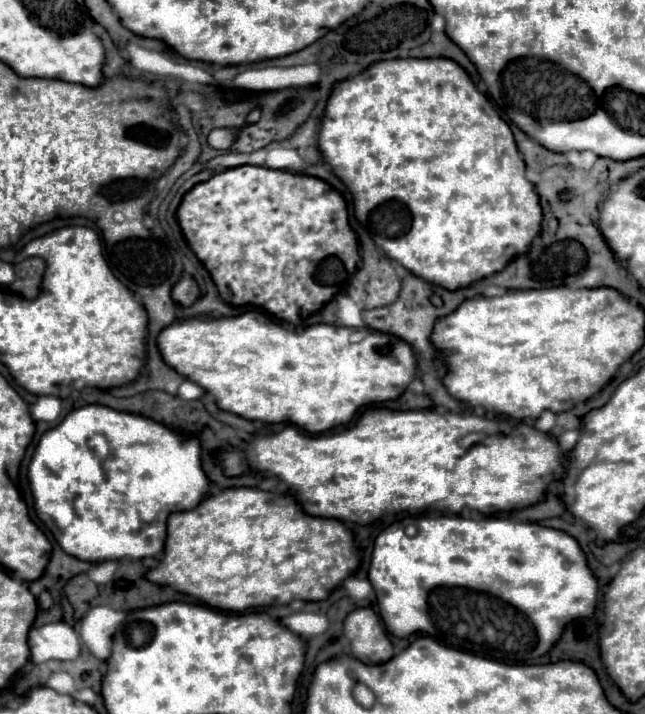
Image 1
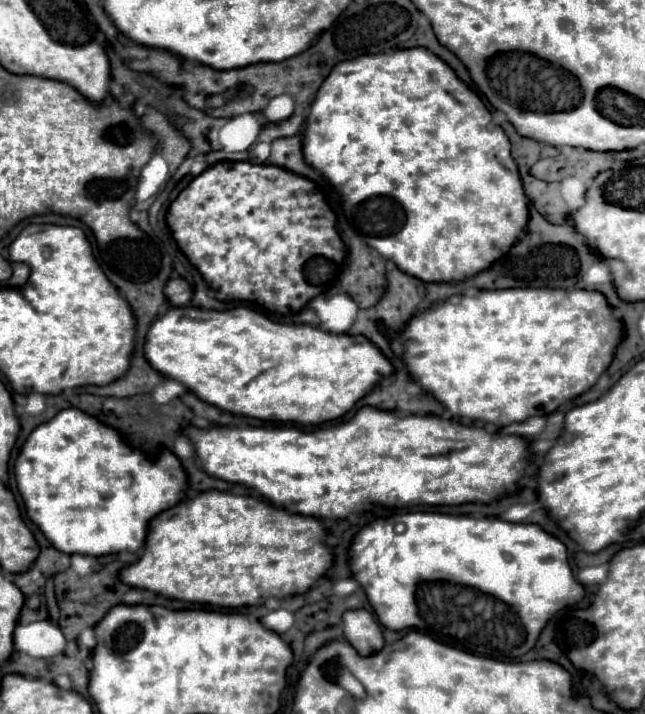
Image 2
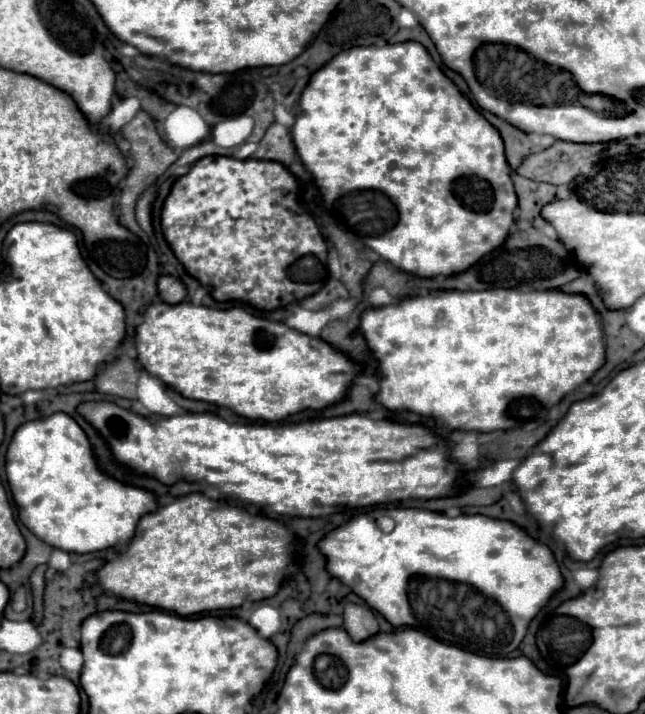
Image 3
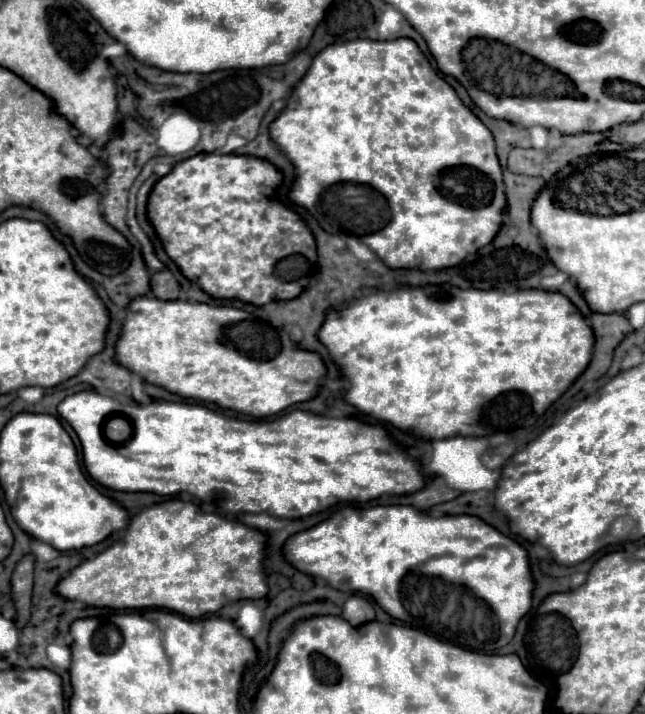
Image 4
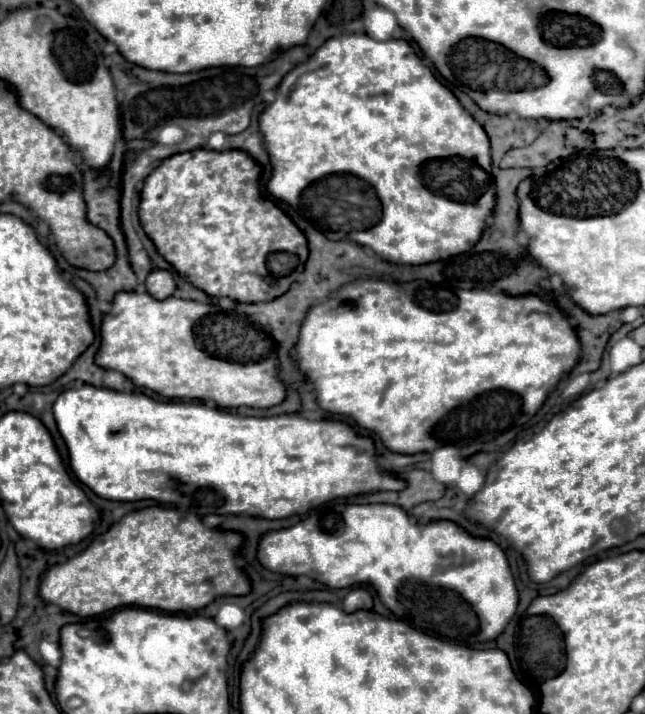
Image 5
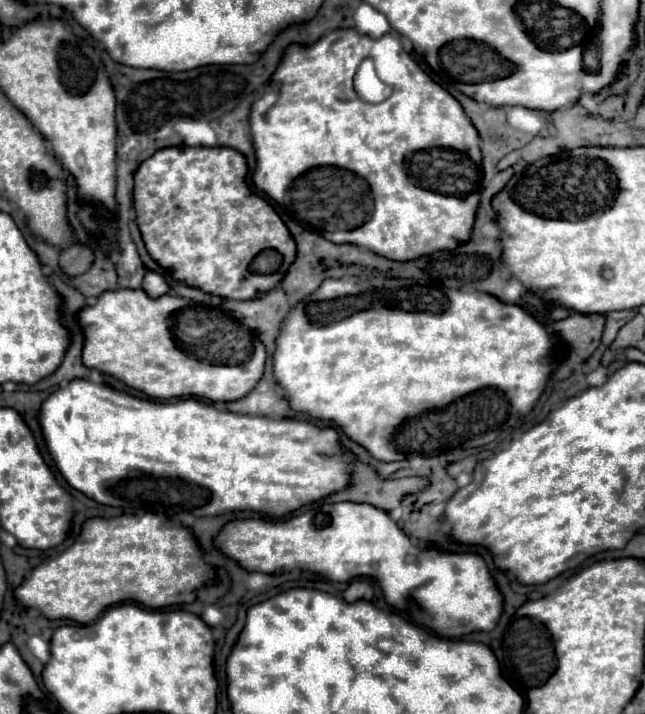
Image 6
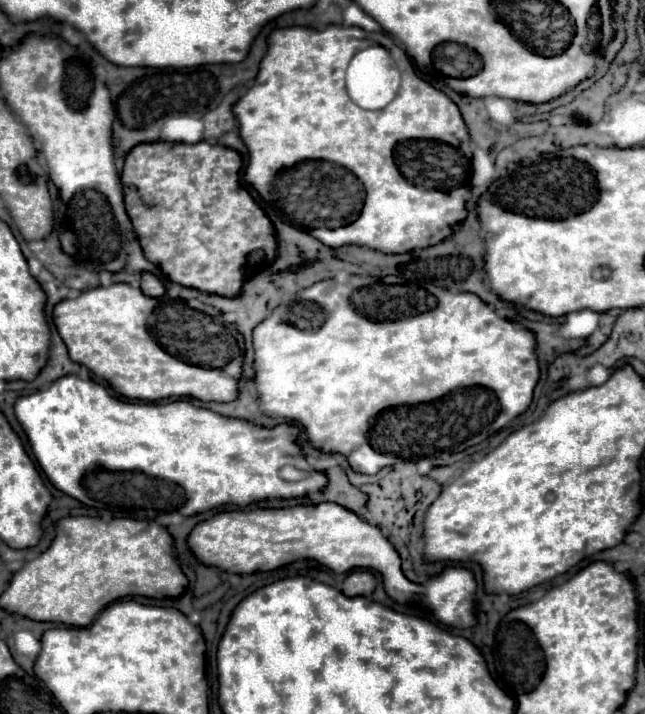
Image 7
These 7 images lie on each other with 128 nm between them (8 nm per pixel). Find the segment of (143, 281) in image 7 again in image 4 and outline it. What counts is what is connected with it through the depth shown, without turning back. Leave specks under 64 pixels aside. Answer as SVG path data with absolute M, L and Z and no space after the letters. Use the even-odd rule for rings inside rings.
M160 270L160 272L152 274L150 288L152 288L152 294L160 300L176 300L178 292L180 292L180 286L170 270Z

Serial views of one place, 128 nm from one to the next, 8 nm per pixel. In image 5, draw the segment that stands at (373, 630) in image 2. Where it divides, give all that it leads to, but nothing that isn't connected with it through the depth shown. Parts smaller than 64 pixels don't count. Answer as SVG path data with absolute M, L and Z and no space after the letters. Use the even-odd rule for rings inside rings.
M354 588L344 598L344 610L346 612L356 612L360 608L364 608L364 610L372 608L372 594L368 588Z

